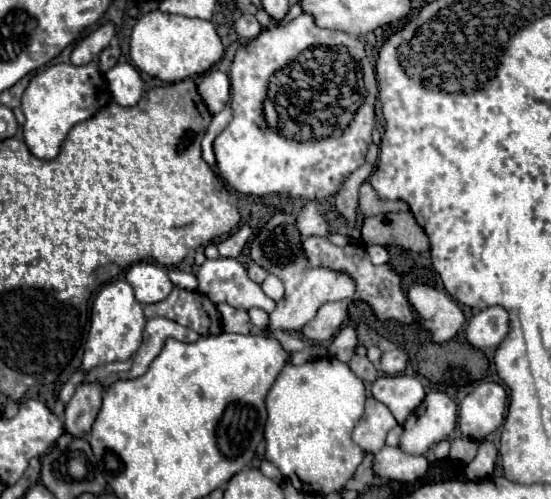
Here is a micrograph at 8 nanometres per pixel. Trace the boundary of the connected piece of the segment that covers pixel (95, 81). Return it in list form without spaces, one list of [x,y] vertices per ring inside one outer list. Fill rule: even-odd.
[[[60,63],[60,65],[46,67],[42,73],[32,77],[30,85],[22,95],[22,111],[26,117],[22,129],[24,129],[24,141],[28,149],[38,159],[44,161],[54,159],[72,125],[90,119],[108,101],[110,101],[110,91],[96,63],[88,63],[80,67],[72,63]]]

